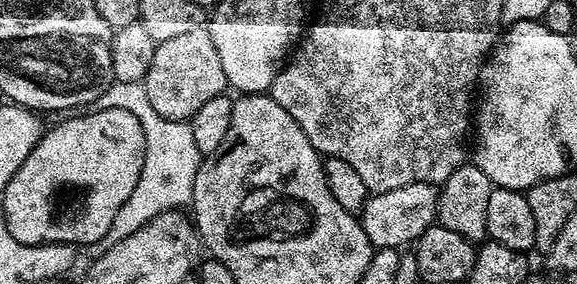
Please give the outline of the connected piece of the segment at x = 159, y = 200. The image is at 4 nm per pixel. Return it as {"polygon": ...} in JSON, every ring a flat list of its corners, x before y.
{"polygon":[[114,82,102,93,99,100,101,107,118,107,127,109,127,113,139,117,139,125,143,125,145,152,143,153,143,173,139,173,139,185,135,185,135,193,123,201,123,209,115,213,115,221,111,221,111,229,97,243,88,244,88,258,98,259,107,249,111,249,125,237,131,237,147,221,159,217,159,213,185,209,192,204,195,189,195,173,199,173,203,156,199,153,199,145,195,145,195,133,188,122,171,121,167,117,159,117,147,97,144,82]]}

